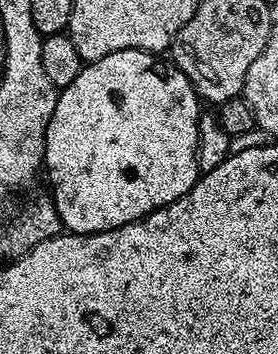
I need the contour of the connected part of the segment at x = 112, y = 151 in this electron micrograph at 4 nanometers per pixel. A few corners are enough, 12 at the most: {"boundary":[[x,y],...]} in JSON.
{"boundary":[[141,49],[59,90],[43,168],[69,233],[201,176],[201,98]]}

